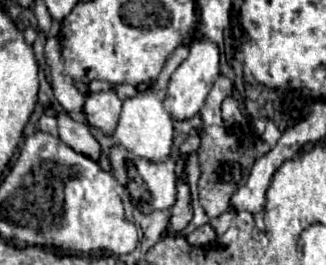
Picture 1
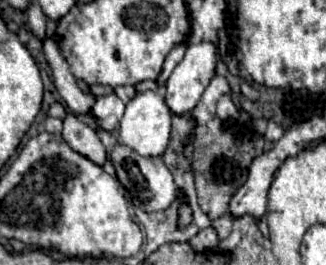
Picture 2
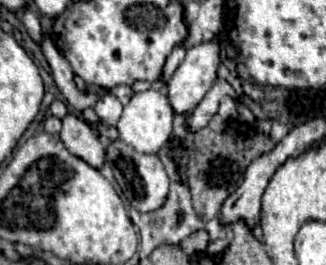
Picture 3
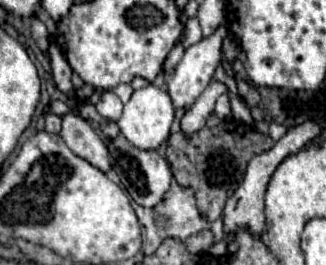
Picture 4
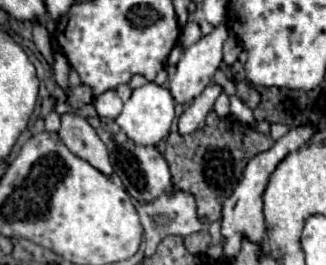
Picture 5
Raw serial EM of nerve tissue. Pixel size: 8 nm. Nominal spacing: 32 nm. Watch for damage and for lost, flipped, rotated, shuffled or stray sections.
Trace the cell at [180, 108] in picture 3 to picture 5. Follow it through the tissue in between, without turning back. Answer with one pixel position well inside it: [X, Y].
[195, 72]

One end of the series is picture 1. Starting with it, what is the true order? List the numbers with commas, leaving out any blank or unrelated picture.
1, 2, 3, 4, 5

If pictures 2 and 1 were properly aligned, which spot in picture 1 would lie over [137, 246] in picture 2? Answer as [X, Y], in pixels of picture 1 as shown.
[133, 245]

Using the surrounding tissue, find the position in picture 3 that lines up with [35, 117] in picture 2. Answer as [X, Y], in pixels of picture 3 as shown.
[36, 117]

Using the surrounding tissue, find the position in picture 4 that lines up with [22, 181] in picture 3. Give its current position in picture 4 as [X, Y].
[26, 178]

